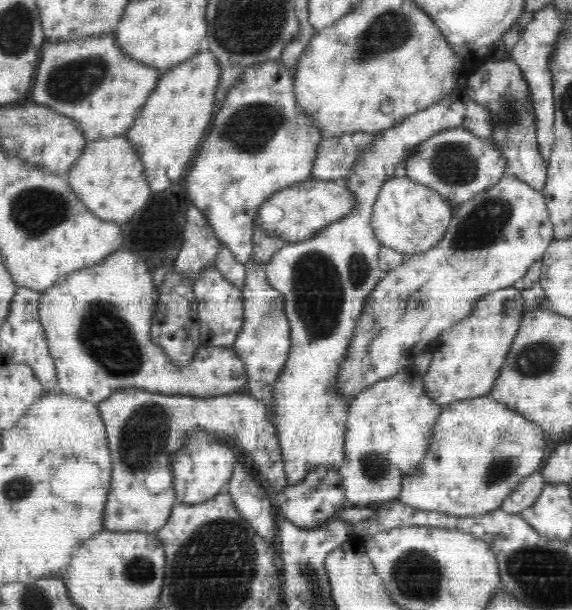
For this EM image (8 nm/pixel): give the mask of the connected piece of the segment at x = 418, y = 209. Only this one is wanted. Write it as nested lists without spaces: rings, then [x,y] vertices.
[[[399,173],[383,183],[373,205],[371,224],[382,246],[413,256],[428,251],[444,237],[454,213],[454,205],[437,191]]]

